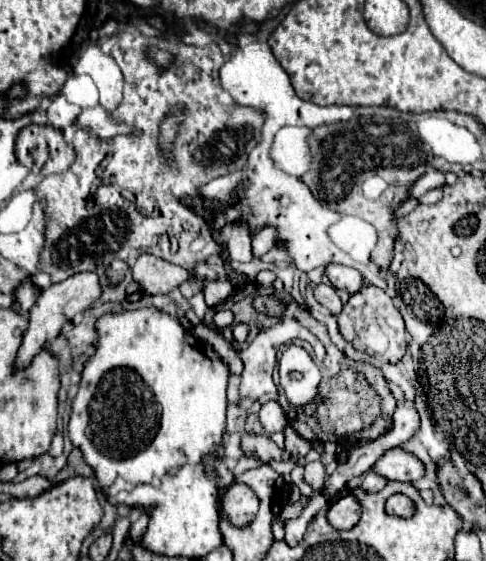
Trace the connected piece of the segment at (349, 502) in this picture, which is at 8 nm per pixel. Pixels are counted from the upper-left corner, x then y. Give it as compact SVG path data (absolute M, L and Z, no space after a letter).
M351 493L343 495L329 507L327 517L335 529L353 529L361 519L361 505Z

